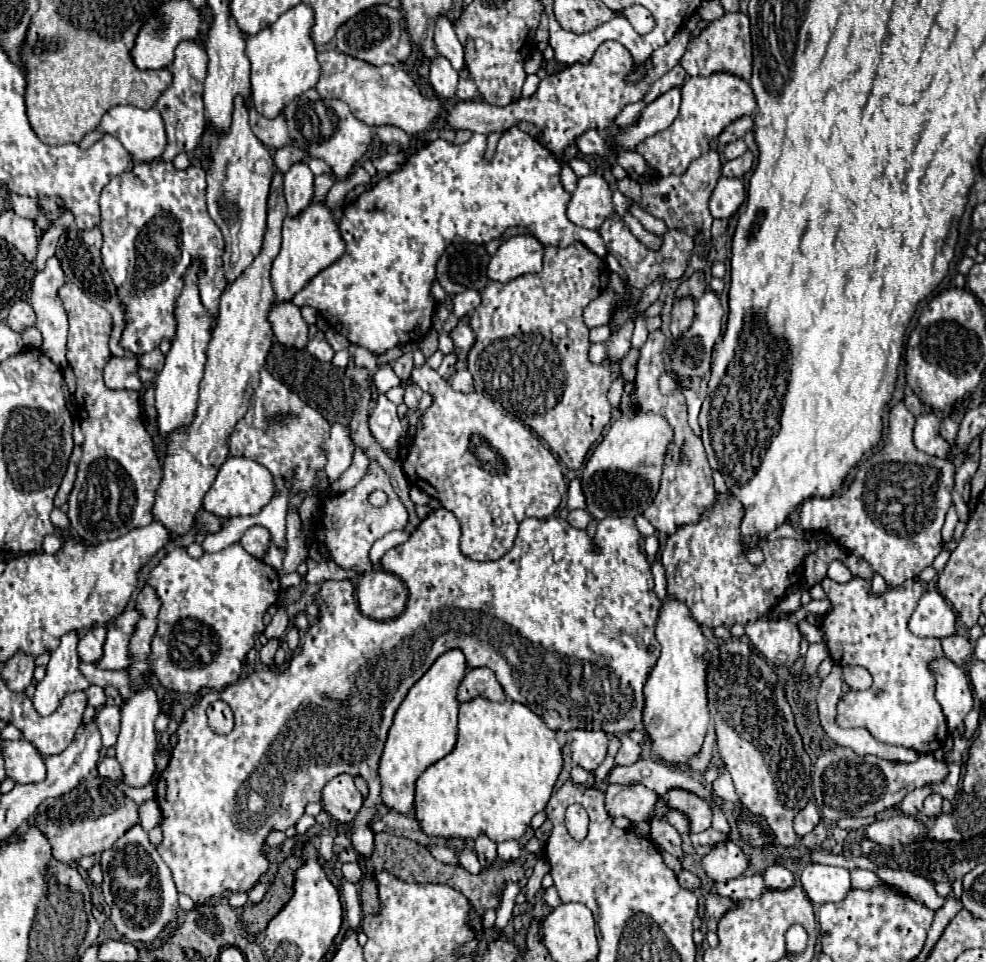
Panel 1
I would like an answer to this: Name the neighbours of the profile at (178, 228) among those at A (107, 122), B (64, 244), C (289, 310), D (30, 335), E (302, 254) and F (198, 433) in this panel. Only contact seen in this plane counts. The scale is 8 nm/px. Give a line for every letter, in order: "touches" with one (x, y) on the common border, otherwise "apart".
A: touches (147, 161)
B: touches (115, 291)
C: apart
D: apart
E: apart
F: touches (219, 300)

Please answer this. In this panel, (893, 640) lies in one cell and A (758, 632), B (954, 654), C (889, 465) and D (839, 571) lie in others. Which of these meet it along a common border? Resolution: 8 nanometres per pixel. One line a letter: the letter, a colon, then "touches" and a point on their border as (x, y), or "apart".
A: touches (830, 606)
B: touches (942, 648)
C: touches (904, 582)
D: touches (838, 581)

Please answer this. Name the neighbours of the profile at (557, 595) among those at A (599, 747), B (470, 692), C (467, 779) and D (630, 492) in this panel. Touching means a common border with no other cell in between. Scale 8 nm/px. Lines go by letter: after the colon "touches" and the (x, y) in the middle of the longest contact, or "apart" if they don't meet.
A: touches (588, 729)
B: touches (495, 677)
C: touches (533, 713)
D: touches (616, 517)

